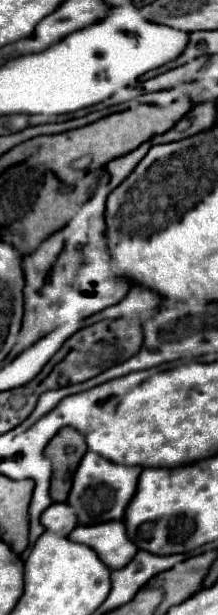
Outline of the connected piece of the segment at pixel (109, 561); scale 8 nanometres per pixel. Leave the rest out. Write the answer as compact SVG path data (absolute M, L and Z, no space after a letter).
M109 521L105 525L91 525L91 527L75 527L69 539L73 543L93 547L97 557L111 571L125 567L137 553L137 547L127 539L123 521Z

